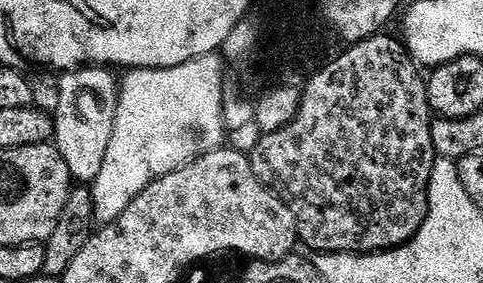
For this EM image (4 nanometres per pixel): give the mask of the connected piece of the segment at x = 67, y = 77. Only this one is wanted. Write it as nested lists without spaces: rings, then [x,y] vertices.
[[[84,66],[60,77],[63,79],[59,82],[59,107],[53,110],[53,144],[61,152],[65,164],[69,164],[72,179],[79,184],[95,182],[101,173],[101,164],[105,164],[121,85],[120,79],[111,74],[114,73],[110,69],[101,66]]]

